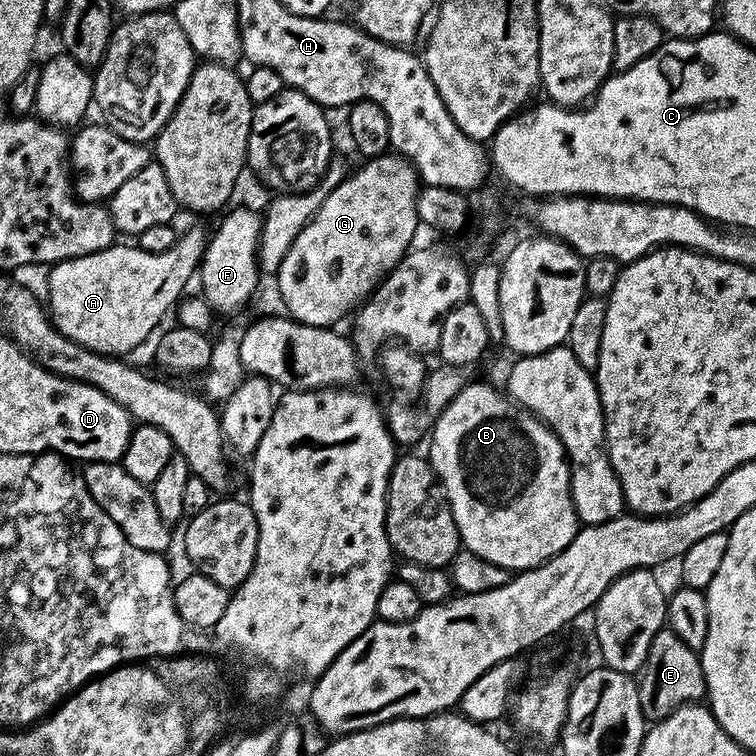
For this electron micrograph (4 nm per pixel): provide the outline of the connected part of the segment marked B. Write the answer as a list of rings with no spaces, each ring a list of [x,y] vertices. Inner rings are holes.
[[[465,383],[464,389],[442,409],[430,429],[430,441],[432,440],[430,463],[433,472],[436,473],[436,479],[440,481],[444,489],[444,495],[448,498],[448,505],[454,514],[461,545],[467,551],[478,554],[478,558],[486,558],[486,562],[494,562],[494,566],[502,566],[519,574],[526,568],[537,568],[539,564],[545,564],[551,556],[561,552],[575,538],[578,521],[576,507],[572,501],[572,474],[560,437],[552,433],[552,429],[542,423],[537,416],[533,416],[532,413],[520,407],[515,400],[505,395],[501,389],[500,392],[488,384]]]

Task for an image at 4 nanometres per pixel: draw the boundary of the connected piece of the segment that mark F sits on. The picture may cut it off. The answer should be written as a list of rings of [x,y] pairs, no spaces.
[[[252,208],[225,211],[220,225],[208,238],[208,248],[200,259],[198,269],[199,291],[213,313],[236,312],[256,292],[256,283],[262,277],[258,263],[260,254],[260,225],[262,216]]]

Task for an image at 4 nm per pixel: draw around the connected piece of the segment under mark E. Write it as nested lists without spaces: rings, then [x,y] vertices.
[[[667,626],[654,634],[654,642],[650,642],[650,654],[646,654],[646,662],[638,676],[638,698],[645,721],[665,720],[682,705],[703,701],[707,690],[697,649],[686,646],[686,642],[682,642],[682,638],[678,638],[678,634],[674,634]]]

